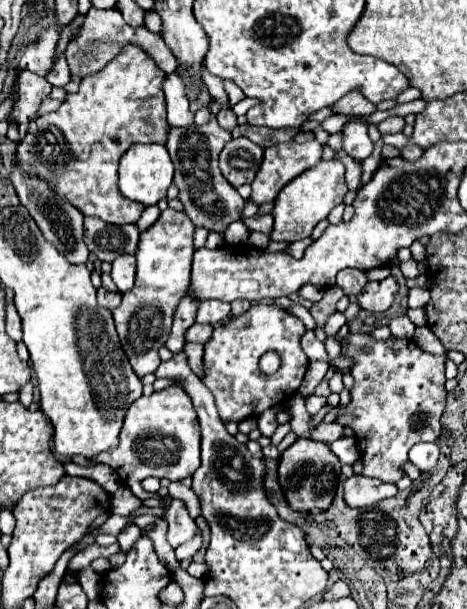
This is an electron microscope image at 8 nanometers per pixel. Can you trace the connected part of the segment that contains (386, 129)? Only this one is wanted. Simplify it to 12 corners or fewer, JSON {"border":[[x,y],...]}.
{"border":[[389,116],[377,124],[383,136],[403,130],[401,116]]}

